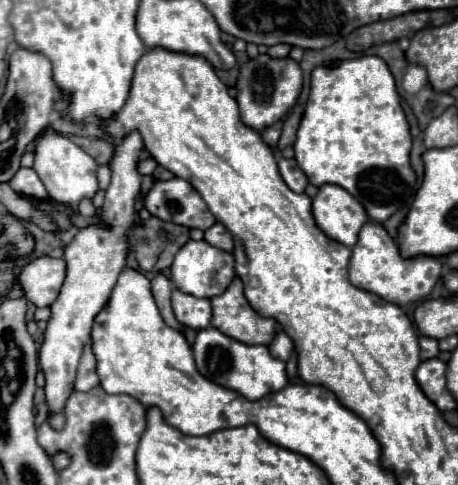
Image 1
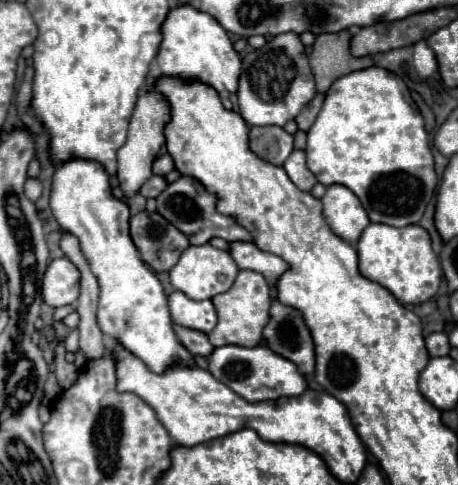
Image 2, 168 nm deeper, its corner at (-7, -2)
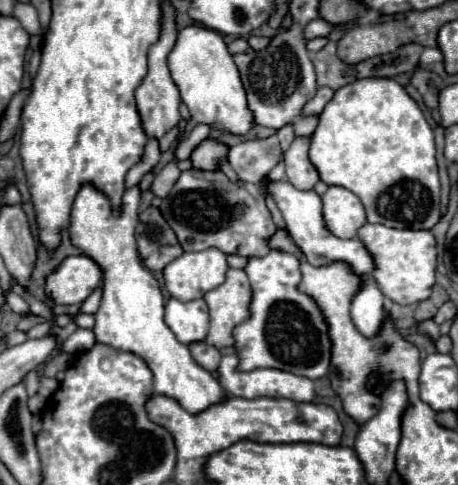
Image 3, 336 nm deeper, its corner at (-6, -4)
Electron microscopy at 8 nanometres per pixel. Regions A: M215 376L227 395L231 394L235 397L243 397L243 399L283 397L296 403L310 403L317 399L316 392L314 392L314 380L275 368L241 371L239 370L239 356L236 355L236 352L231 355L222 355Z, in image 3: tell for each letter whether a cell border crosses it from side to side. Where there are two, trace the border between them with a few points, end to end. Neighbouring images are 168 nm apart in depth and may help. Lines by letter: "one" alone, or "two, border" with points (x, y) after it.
A: one

